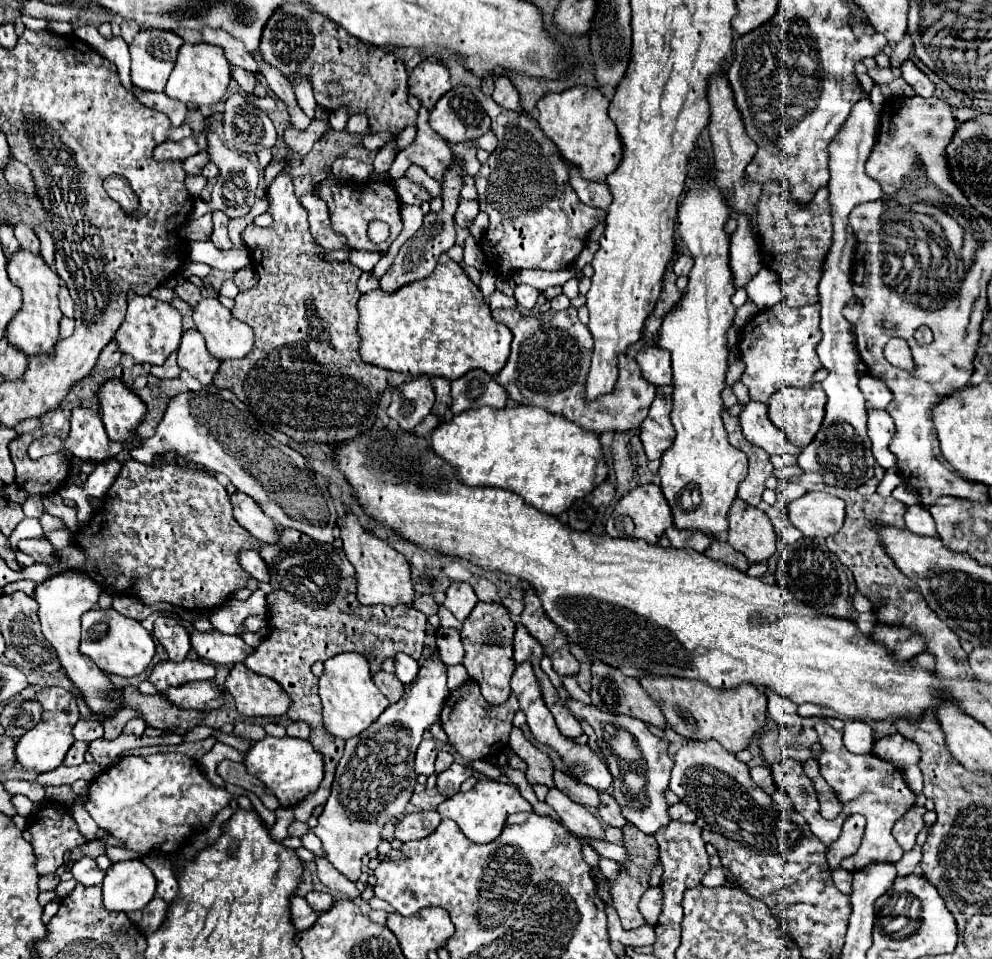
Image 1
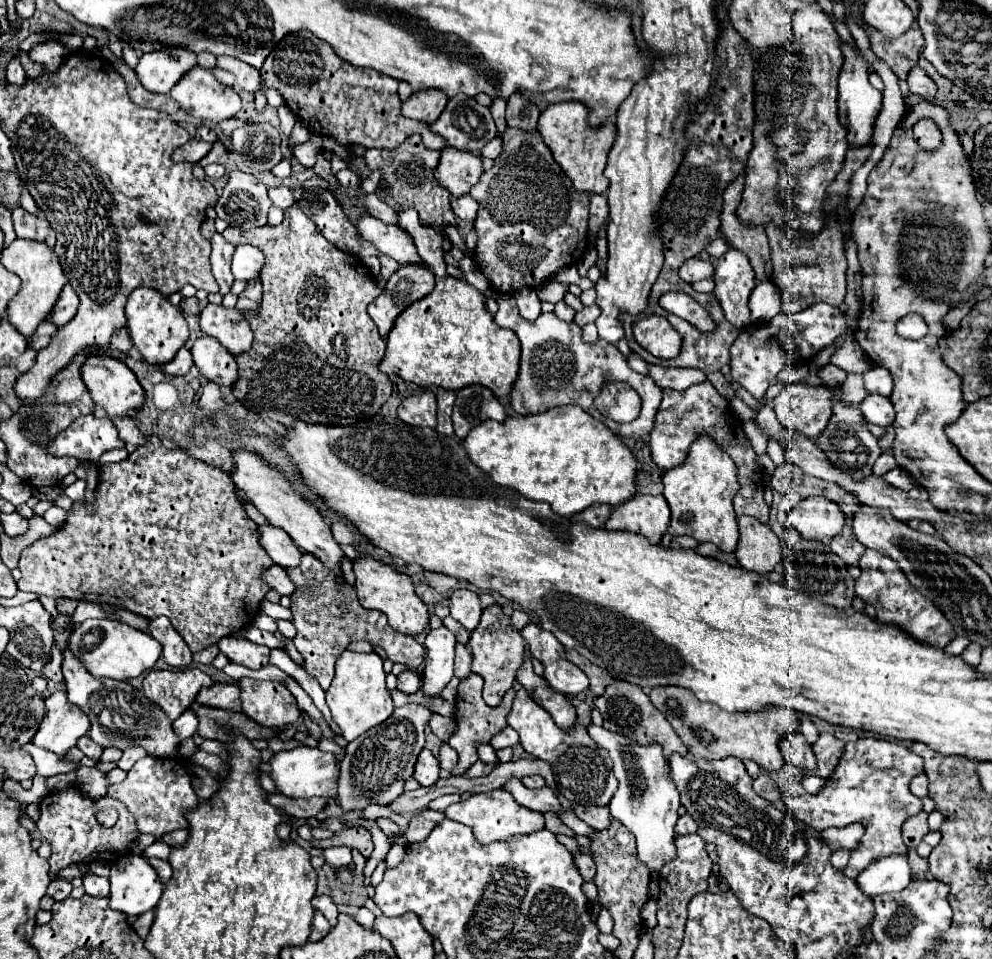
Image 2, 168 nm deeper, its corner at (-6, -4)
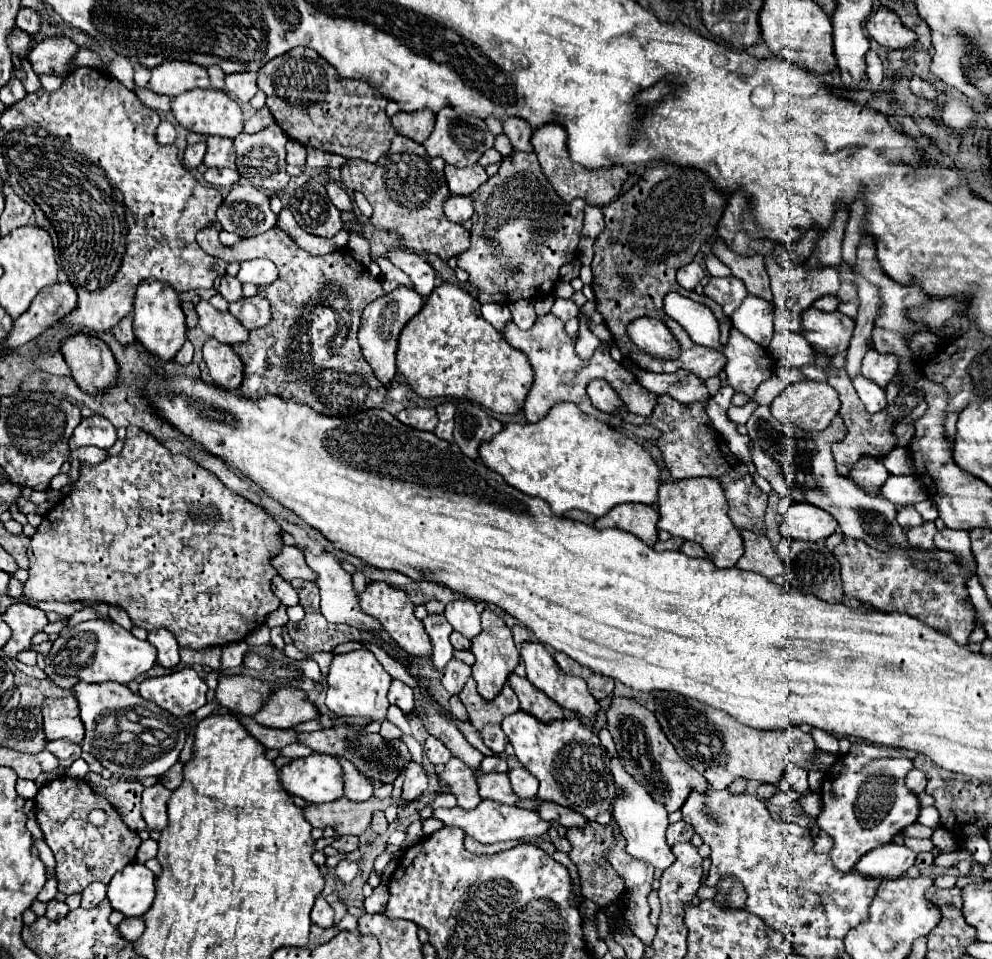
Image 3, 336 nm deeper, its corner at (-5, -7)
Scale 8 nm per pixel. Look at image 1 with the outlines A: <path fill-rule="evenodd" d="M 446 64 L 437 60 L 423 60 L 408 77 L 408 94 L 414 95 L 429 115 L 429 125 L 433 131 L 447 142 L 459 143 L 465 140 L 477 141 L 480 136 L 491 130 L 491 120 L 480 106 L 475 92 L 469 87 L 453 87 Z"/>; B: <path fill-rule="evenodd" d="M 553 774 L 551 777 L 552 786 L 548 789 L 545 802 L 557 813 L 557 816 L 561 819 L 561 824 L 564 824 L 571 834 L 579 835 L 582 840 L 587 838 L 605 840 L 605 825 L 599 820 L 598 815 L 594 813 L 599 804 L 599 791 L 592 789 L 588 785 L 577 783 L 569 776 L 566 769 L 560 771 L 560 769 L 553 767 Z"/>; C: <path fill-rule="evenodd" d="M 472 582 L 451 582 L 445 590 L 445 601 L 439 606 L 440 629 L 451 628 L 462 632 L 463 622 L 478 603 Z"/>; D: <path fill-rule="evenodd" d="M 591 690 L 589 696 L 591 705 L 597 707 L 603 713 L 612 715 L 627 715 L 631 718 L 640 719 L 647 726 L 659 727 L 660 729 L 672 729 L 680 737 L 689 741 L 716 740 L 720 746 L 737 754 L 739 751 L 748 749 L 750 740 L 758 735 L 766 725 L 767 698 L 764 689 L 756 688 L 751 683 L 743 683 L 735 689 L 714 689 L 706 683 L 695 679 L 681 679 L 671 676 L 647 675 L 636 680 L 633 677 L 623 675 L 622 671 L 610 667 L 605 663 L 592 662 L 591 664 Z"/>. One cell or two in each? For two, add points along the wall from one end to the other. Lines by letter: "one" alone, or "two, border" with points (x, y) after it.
A: two, border (452, 87), (435, 103), (430, 112)
B: two, border (552, 785), (559, 788), (571, 800), (594, 811)
C: two, border (443, 603), (452, 614), (462, 622)
D: two, border (639, 680), (641, 687), (654, 701), (665, 718), (667, 727)

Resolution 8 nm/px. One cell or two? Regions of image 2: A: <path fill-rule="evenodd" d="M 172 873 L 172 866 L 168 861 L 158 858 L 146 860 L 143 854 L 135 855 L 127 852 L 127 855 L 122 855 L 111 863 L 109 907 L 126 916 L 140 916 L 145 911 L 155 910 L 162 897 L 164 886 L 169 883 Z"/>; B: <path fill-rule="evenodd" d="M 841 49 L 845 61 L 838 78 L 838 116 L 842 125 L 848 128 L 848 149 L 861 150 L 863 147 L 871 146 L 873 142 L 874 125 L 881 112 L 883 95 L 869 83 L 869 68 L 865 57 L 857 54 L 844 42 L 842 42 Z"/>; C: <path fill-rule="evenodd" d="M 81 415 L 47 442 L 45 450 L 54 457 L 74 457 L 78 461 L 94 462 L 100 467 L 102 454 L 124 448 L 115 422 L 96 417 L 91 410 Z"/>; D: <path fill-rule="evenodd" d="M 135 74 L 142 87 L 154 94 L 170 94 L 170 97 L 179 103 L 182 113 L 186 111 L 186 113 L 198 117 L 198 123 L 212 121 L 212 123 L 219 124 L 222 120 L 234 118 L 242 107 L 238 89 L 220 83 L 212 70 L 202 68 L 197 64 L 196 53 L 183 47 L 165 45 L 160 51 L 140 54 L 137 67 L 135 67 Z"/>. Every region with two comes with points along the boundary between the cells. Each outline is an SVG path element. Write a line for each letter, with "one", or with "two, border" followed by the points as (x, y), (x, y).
A: two, border (147, 860), (155, 870), (163, 886)
B: one
C: one
D: two, border (197, 64), (171, 87), (169, 93)

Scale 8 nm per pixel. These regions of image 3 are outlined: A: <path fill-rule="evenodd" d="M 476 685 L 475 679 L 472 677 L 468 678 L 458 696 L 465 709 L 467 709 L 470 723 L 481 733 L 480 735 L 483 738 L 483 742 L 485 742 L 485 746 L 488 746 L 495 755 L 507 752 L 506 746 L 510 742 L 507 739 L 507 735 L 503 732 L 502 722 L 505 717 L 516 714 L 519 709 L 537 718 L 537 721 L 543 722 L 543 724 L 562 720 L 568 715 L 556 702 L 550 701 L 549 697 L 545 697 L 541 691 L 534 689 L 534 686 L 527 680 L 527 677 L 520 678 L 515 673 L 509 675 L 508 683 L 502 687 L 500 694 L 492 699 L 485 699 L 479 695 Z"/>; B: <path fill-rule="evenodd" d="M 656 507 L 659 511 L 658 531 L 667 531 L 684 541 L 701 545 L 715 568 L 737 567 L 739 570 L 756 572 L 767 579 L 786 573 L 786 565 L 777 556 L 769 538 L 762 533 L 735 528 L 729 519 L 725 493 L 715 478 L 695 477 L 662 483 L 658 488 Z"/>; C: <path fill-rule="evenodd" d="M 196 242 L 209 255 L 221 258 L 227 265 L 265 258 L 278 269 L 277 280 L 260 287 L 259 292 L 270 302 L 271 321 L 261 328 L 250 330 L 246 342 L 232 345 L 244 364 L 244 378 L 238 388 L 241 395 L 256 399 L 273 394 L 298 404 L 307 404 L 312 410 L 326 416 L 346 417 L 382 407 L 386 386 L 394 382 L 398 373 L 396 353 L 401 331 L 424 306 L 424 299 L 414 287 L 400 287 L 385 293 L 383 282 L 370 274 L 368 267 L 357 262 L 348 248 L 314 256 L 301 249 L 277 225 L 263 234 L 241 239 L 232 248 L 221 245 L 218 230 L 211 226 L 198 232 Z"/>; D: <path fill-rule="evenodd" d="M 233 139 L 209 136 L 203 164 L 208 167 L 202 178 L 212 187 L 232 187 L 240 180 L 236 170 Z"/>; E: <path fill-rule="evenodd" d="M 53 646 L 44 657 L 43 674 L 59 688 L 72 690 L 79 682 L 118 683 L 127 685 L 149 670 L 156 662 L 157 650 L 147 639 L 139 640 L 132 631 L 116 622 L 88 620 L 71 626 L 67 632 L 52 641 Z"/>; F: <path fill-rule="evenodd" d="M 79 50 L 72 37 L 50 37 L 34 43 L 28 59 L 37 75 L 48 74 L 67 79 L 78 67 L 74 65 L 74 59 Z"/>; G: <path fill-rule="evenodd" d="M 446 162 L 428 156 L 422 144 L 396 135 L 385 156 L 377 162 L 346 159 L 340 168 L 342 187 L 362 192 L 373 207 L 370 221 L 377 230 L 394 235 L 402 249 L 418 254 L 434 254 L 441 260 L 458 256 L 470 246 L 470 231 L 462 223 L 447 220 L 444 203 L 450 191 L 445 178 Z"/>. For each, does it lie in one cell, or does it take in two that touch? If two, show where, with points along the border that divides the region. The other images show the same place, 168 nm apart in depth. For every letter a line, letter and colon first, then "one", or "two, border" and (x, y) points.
A: two, border (508, 682), (515, 695), (520, 708)
B: two, border (740, 531), (743, 552), (736, 562), (736, 566)
C: two, border (386, 293), (371, 301), (362, 310), (356, 333), (362, 356), (376, 378), (385, 386)
D: two, border (208, 168), (216, 166), (235, 169)
E: one
F: one
G: one

